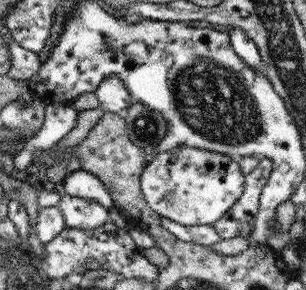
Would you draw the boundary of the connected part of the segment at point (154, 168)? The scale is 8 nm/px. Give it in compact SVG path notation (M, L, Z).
M180 146L157 154L146 164L140 190L147 204L162 218L184 225L211 225L243 194L246 179L237 161L227 154Z

